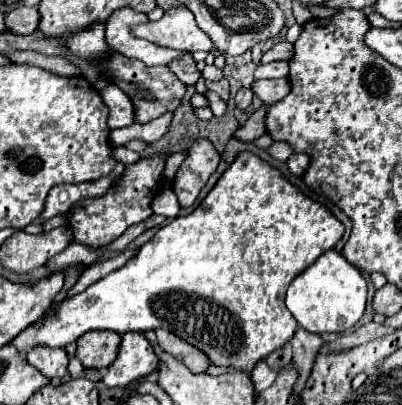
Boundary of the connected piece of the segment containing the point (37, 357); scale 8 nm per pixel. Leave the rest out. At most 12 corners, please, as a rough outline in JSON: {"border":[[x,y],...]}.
{"border":[[37,345],[27,361],[49,379],[65,377],[65,349]]}

